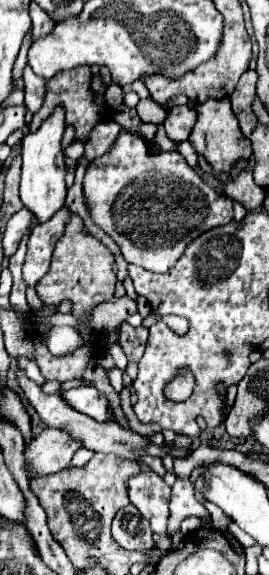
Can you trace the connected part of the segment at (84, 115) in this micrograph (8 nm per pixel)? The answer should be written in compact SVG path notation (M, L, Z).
M75 68L66 72L62 71L54 75L50 80L47 80L44 102L40 106L40 110L34 114L32 122L30 122L30 130L32 132L40 126L40 122L44 118L48 118L48 114L52 112L54 106L61 105L66 108L66 124L72 124L76 128L76 136L74 138L82 140L82 142L88 138L88 134L94 128L94 124L100 122L102 118L100 118L100 114L98 114L98 110L96 110L96 106L92 102L92 90L90 90L91 75L88 75L88 70L86 69Z

